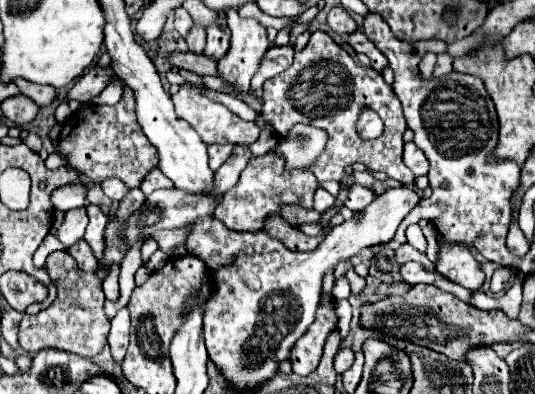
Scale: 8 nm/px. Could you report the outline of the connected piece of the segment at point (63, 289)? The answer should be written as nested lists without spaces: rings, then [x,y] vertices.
[[[53,252],[47,258],[45,266],[49,276],[55,278],[59,294],[57,294],[57,300],[47,310],[33,316],[25,316],[21,320],[19,346],[31,354],[47,346],[55,346],[65,352],[73,352],[89,358],[101,354],[109,334],[109,318],[105,316],[105,310],[103,310],[105,294],[101,288],[101,278],[95,276],[93,272],[83,272],[75,264],[75,258],[71,258],[67,252]]]

